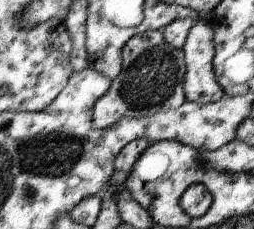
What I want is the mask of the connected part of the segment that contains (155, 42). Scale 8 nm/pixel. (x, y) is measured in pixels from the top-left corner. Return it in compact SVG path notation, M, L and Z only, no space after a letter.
M163 31L143 32L129 40L122 49L123 70L117 78L113 78L109 91L95 103L94 106L94 125L95 128L109 128L117 124L123 118L141 118L155 115L159 111L177 110L186 102L183 80L186 74L185 52L183 49L173 48L165 38Z

